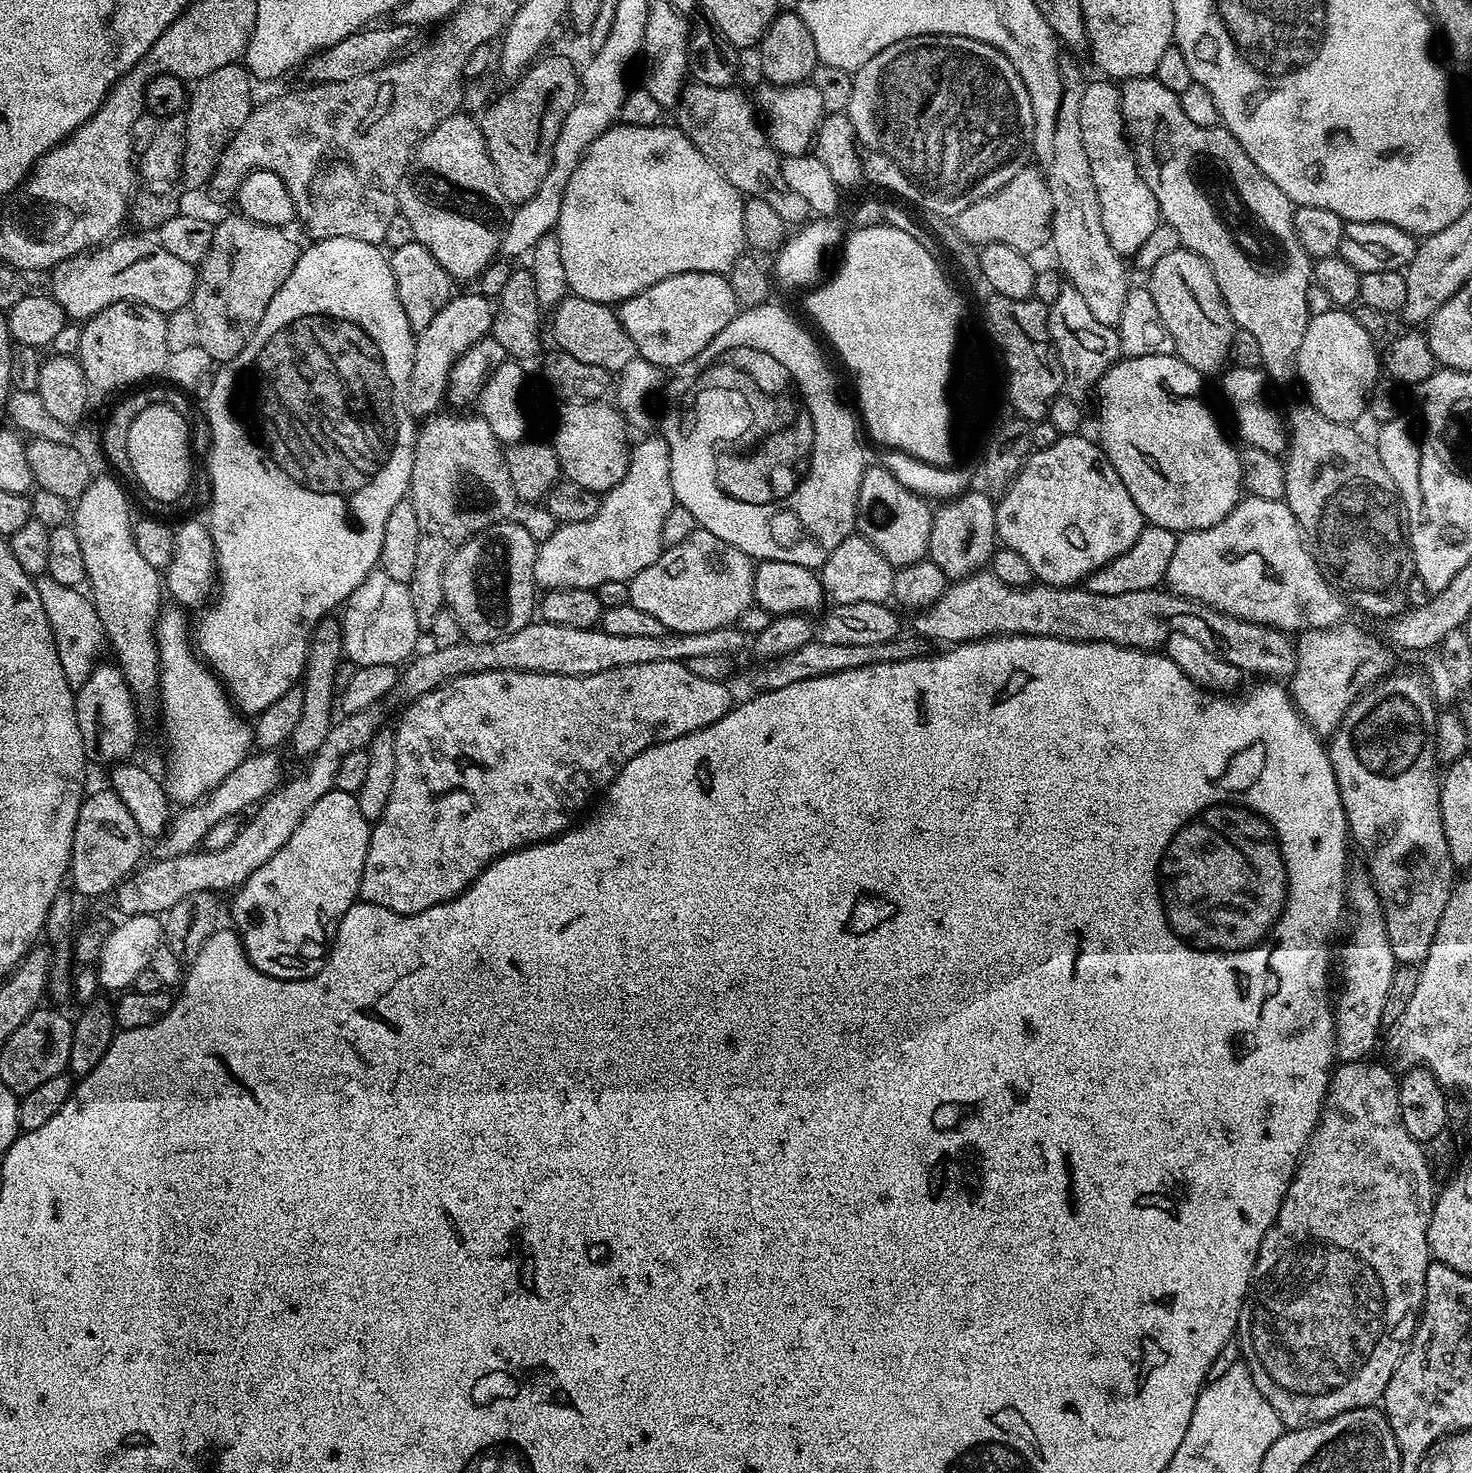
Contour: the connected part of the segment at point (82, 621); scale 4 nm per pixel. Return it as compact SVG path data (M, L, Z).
M47 574L36 580L36 589L42 598L50 630L56 639L58 662L62 662L66 682L70 682L74 690L80 688L82 682L86 682L86 678L91 674L94 665L101 659L100 651L106 648L104 627L100 625L96 605L85 593L85 597L83 596L80 588L62 586Z

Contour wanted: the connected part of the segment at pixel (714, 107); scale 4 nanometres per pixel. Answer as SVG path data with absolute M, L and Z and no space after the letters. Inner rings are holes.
M695 82L685 83L680 94L679 104L674 109L674 115L676 115L677 120L675 120L675 123L680 131L692 139L694 146L698 146L700 153L741 194L748 198L765 200L766 203L775 206L783 206L782 204L786 203L787 200L791 201L793 199L793 194L782 178L782 170L780 169L781 157L776 149L772 147L772 143L768 141L767 131L765 131L761 121L758 119L758 112L754 107L753 101L749 97L747 100L742 93L735 92L734 89L735 87L732 86L719 88L718 86L706 86Z

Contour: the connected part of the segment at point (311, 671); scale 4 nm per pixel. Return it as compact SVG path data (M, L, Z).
M325 618L312 630L312 639L308 642L308 661L304 664L302 677L302 718L298 718L298 726L294 726L294 734L290 741L290 747L304 758L310 758L326 742L328 731L334 723L334 701L338 693L334 688L334 678L344 652L344 638L342 624L339 619Z

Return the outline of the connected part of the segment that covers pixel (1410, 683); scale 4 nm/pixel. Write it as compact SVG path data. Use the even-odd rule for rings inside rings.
M1397 671L1389 674L1383 680L1376 681L1367 690L1357 696L1350 710L1344 716L1344 721L1336 729L1330 740L1330 755L1332 757L1332 769L1336 774L1336 781L1340 790L1340 797L1344 806L1344 813L1348 816L1348 826L1351 833L1365 840L1368 844L1376 844L1376 849L1368 856L1368 868L1372 887L1376 889L1376 895L1380 897L1382 905L1382 915L1384 918L1384 929L1388 935L1388 941L1392 947L1394 958L1400 964L1419 965L1430 954L1430 942L1434 942L1434 934L1438 930L1438 922L1446 910L1448 896L1454 887L1454 865L1450 858L1450 850L1446 846L1446 836L1442 830L1442 810L1440 809L1440 781L1438 775L1438 761L1436 758L1436 718L1438 707L1432 701L1432 692L1416 676L1411 676L1408 672Z

